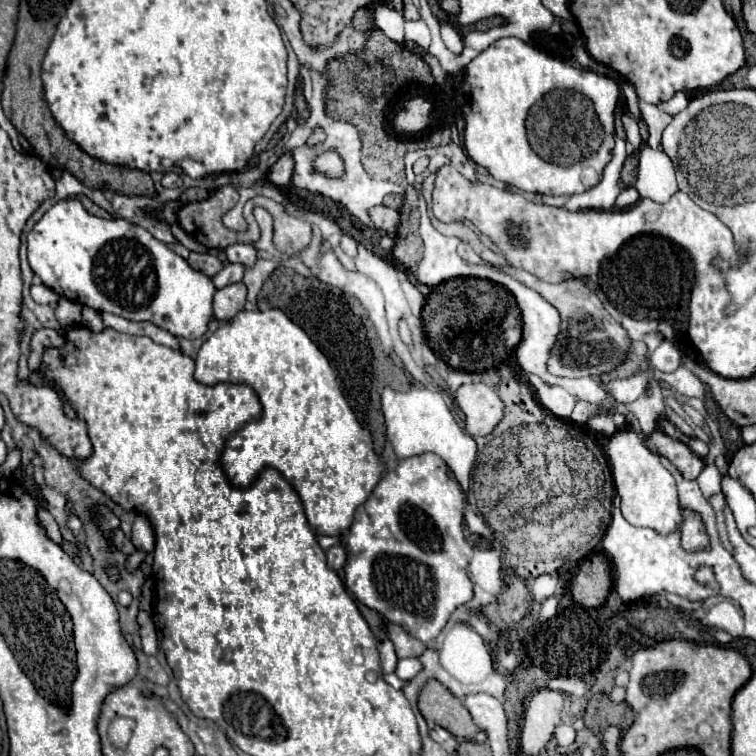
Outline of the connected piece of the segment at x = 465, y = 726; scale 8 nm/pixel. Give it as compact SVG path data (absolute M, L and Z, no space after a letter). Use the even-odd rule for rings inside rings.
M428 679L418 695L418 709L428 725L440 725L458 739L474 739L476 737L476 723L468 715L464 703L454 697L440 681Z

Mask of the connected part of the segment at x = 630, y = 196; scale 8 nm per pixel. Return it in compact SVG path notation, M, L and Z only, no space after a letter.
M628 187L628 189L624 189L624 191L618 195L618 199L616 199L616 207L618 207L618 209L630 207L630 205L634 205L638 199L640 199L638 191L636 191L634 187Z

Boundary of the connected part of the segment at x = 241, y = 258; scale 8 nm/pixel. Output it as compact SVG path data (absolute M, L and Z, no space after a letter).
M234 243L234 245L226 247L226 257L230 263L244 263L246 267L250 267L256 261L256 249L254 249L254 245Z

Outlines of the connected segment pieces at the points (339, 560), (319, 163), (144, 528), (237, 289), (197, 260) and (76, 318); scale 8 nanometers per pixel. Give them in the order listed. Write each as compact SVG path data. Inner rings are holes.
M334 545L326 551L326 559L328 559L328 567L334 569L334 571L340 571L346 563L346 549L342 545Z
M328 151L324 155L320 155L314 163L314 167L326 175L342 175L344 171L344 165L342 165L342 159L334 153L334 151Z
M138 515L132 527L132 543L136 549L140 551L152 551L154 549L154 533L152 533L152 525L144 515Z
M232 283L232 285L216 291L216 295L214 295L214 315L216 315L216 319L228 321L238 311L244 309L244 303L246 303L244 283Z
M190 253L188 263L190 263L192 269L202 271L202 273L206 273L208 277L214 277L214 275L222 269L220 259L218 259L216 255L210 255L210 253Z
M62 297L56 307L56 319L60 321L62 327L74 327L80 323L80 309L82 309L80 303Z

